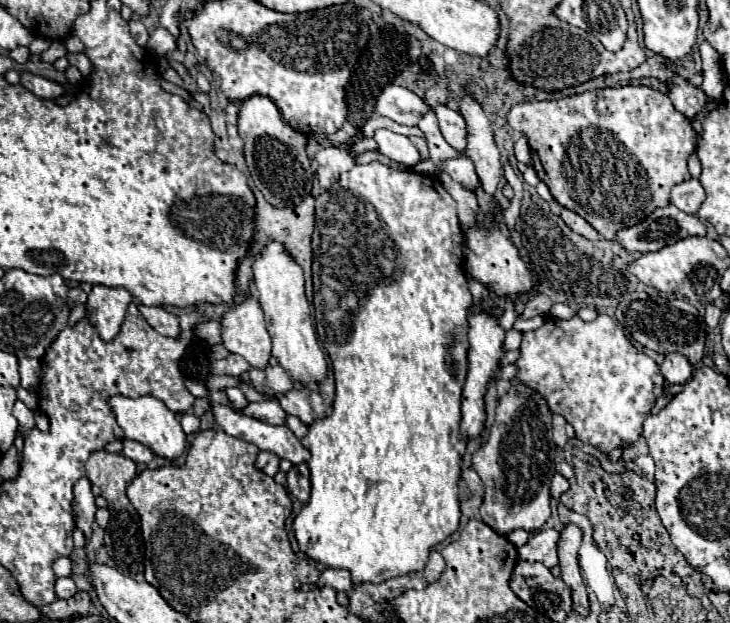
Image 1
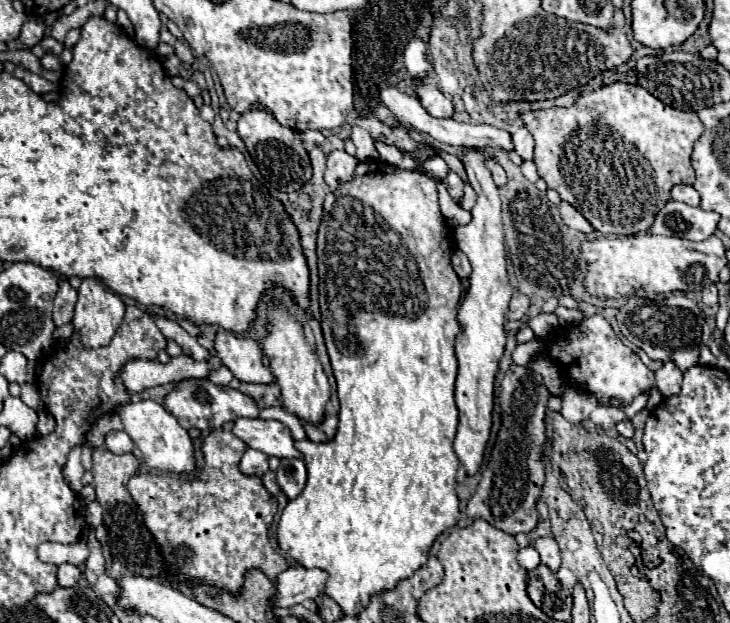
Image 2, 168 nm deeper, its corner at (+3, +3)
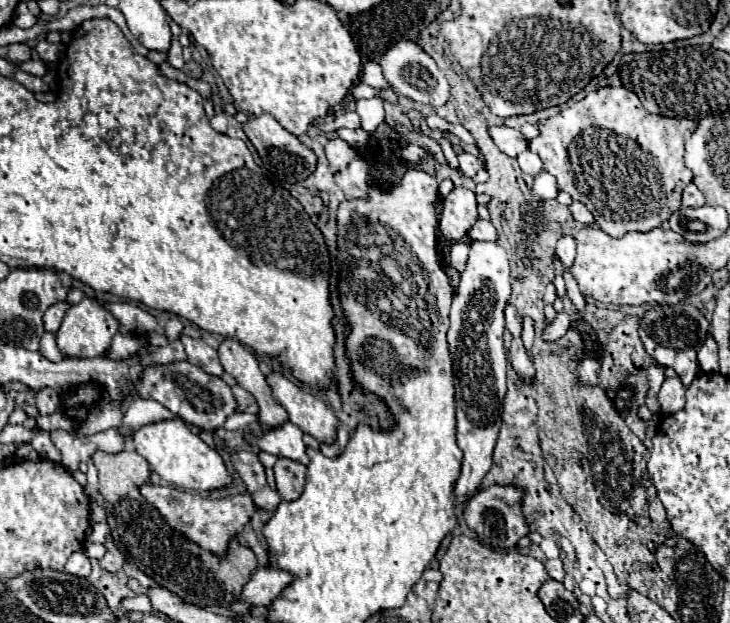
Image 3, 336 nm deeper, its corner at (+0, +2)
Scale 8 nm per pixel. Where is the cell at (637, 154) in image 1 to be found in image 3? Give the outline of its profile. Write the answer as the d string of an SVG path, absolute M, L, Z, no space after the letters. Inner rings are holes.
M601 87L585 95L585 99L573 103L571 107L561 109L557 115L539 121L539 137L531 141L531 151L537 153L543 161L543 169L557 177L559 189L569 193L573 201L581 201L595 217L599 229L603 229L611 237L623 237L629 231L649 231L653 227L661 227L679 207L681 207L681 193L683 187L691 183L693 173L683 163L685 143L691 133L697 129L697 123L691 119L671 119L671 117L655 117L647 113L635 97L625 87ZM581 139L585 145L577 145L577 153L585 153L589 149L591 161L571 161L571 147L573 141Z

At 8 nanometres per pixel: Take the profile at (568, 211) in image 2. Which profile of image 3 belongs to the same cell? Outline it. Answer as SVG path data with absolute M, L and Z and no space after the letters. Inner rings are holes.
M575 201L569 209L571 209L575 221L579 221L579 223L583 223L583 225L595 225L595 219L593 219L591 211L589 211L583 203L577 203L577 201Z

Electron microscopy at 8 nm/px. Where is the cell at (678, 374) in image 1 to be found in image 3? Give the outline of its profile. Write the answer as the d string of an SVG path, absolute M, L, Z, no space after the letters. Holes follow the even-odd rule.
M679 377L665 379L659 391L659 401L663 415L673 415L685 407L685 385L679 381Z

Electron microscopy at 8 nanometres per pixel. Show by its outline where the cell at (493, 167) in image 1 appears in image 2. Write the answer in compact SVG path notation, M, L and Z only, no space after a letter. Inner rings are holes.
M464 148L460 154L464 170L470 178L472 188L478 194L478 202L472 208L472 220L466 226L454 230L458 248L470 258L472 274L470 288L458 308L460 334L456 338L456 358L458 358L458 378L456 378L456 406L460 412L458 434L454 440L454 452L464 464L466 474L476 474L486 442L490 438L492 408L494 408L494 376L498 372L498 362L504 352L506 332L504 314L508 312L508 302L512 296L512 284L506 272L506 248L504 248L504 228L500 216L500 196L498 186L486 166L486 154L476 148Z

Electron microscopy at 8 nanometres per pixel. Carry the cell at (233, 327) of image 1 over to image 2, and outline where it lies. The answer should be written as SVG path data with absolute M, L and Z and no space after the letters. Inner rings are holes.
M218 330L214 350L216 356L222 360L222 364L240 382L262 382L262 384L274 382L270 368L262 364L264 354L258 340L230 330Z

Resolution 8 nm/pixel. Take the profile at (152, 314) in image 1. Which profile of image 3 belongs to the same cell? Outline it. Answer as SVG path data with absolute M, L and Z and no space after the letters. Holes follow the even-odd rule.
M183 335L181 343L185 347L187 361L191 361L193 365L199 365L209 375L215 375L215 377L223 375L223 367L219 363L217 351L213 347L209 347L203 339L191 339L191 337Z

